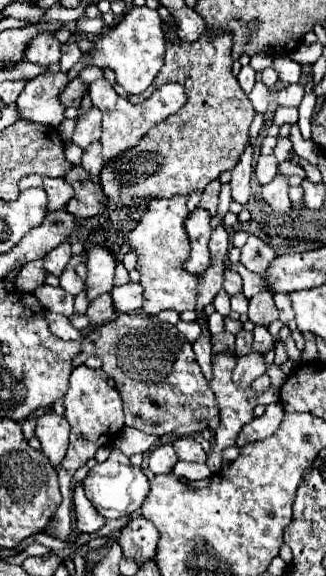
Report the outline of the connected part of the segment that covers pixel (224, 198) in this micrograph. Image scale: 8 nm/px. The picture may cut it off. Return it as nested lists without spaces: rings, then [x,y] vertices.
[[[224,183],[222,185],[222,191],[220,191],[220,209],[218,209],[218,215],[226,215],[228,213],[228,205],[230,205],[232,197],[230,197],[230,183]]]

